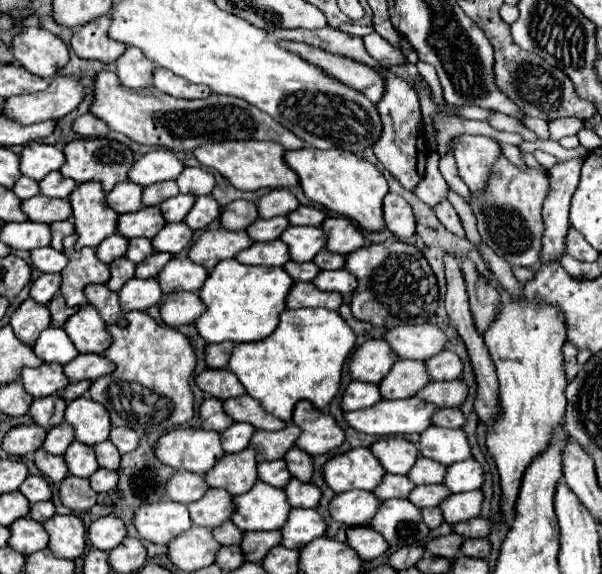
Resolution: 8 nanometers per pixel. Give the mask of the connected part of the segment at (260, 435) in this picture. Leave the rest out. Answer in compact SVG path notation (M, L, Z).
M288 424L284 430L278 430L278 432L256 430L250 440L250 446L258 452L256 456L258 462L280 460L294 446L298 436L300 436L300 428L296 424Z

